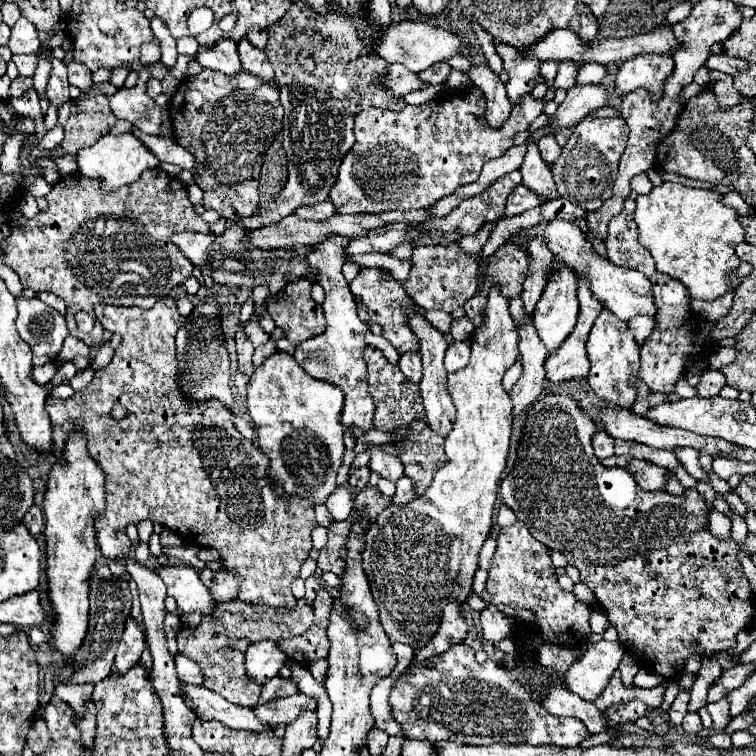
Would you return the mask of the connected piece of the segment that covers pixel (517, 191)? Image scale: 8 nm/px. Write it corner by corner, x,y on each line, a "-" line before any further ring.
520,184
520,186
514,188
514,192
512,192
510,198
508,198
506,216
516,216
516,214
520,214
520,212
538,208
540,204
542,204
542,198
540,198
534,190
530,190
530,188
526,188
524,184

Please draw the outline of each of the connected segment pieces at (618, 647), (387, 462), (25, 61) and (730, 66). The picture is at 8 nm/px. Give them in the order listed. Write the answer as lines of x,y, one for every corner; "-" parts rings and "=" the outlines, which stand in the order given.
600,640
596,646
588,646
586,654
566,670
564,686
582,700
594,702
604,692
622,654
624,646
620,642
=
372,444
366,448
366,452
370,454
370,470
378,472
382,478
388,478
392,482
396,482
398,478
404,476
404,466
398,460
398,456
384,452
382,444
=
14,56
12,60
18,66
18,72
22,76
30,76
30,78
34,76
36,66
38,66
38,56
=
710,54
706,64
706,68
710,70
720,70
720,72
726,72
726,74
736,74
738,70
744,70
746,68
746,62
742,60
734,60
734,58
728,58
726,54

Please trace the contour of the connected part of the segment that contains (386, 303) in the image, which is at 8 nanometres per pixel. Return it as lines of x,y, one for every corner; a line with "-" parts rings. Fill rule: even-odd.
360,268
357,277
349,283
349,287
355,296
364,301
370,319
382,326
384,338
396,350
402,350
402,354
410,350
418,350
418,342
414,342
414,334
410,334
410,330
406,330
406,322
402,322
402,302
406,302
408,294
396,278
392,278
382,268

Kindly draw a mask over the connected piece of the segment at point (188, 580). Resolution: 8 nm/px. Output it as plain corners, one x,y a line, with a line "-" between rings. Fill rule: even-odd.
160,566
158,576
164,580
168,594
176,598
178,608
184,614
190,614
194,610
202,612
202,616
214,614
218,604
192,566

